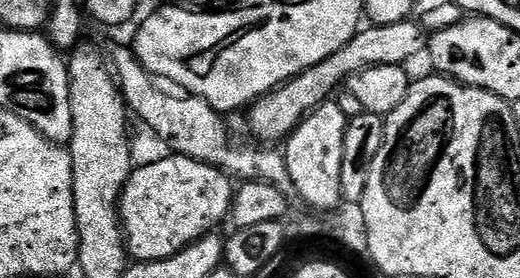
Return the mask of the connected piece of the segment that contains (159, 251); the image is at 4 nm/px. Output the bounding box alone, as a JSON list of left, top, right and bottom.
[119,154,234,262]

